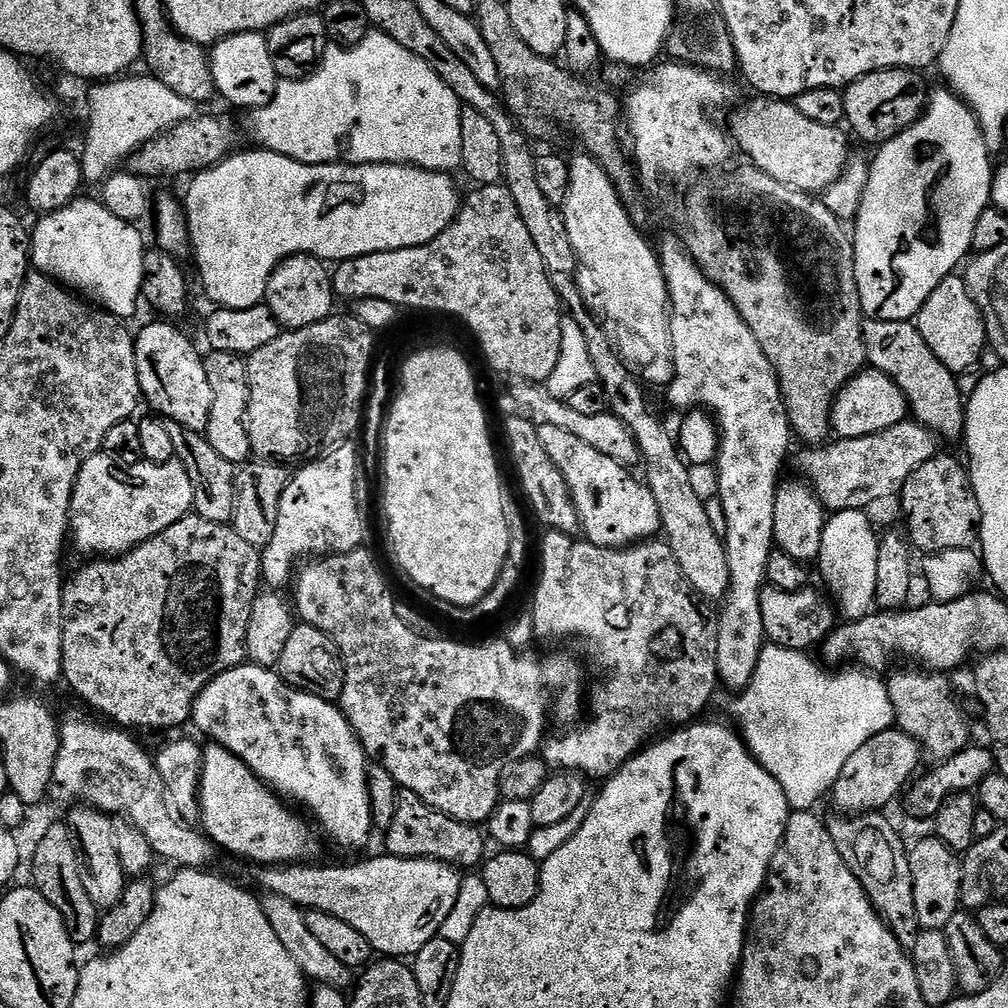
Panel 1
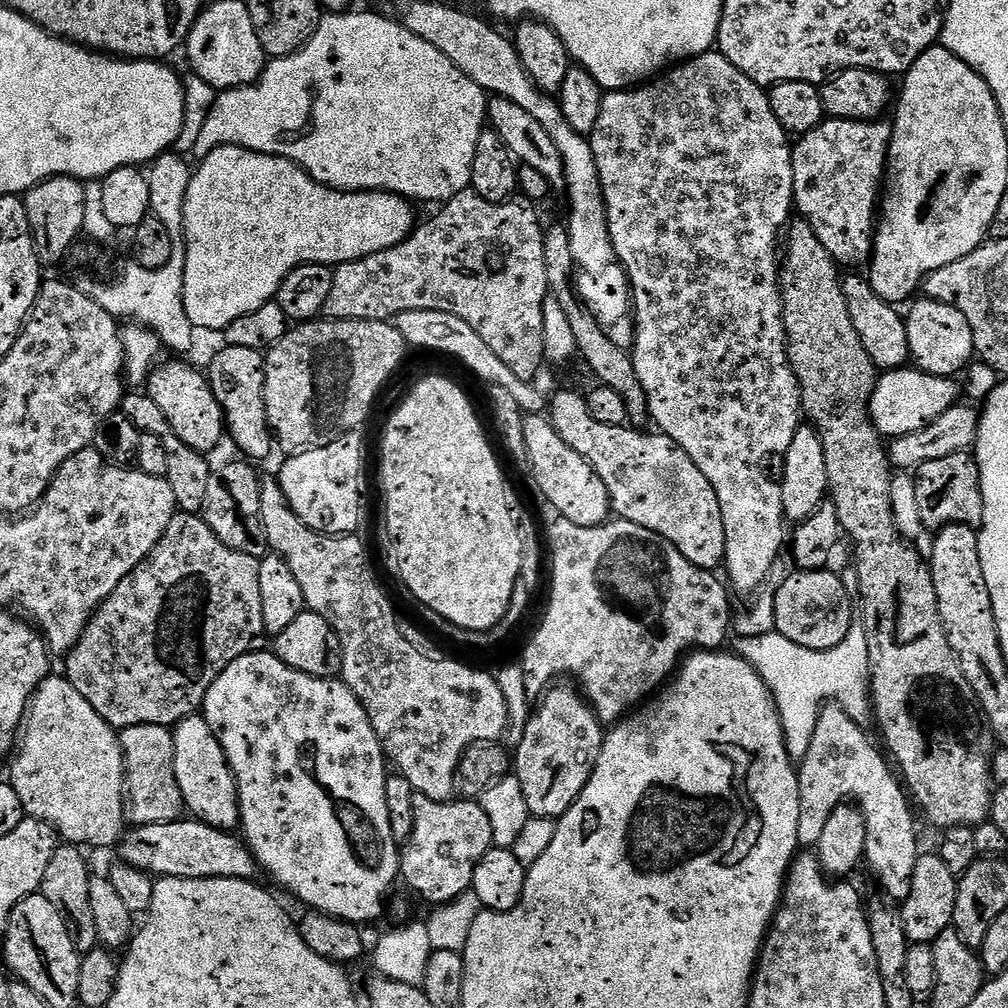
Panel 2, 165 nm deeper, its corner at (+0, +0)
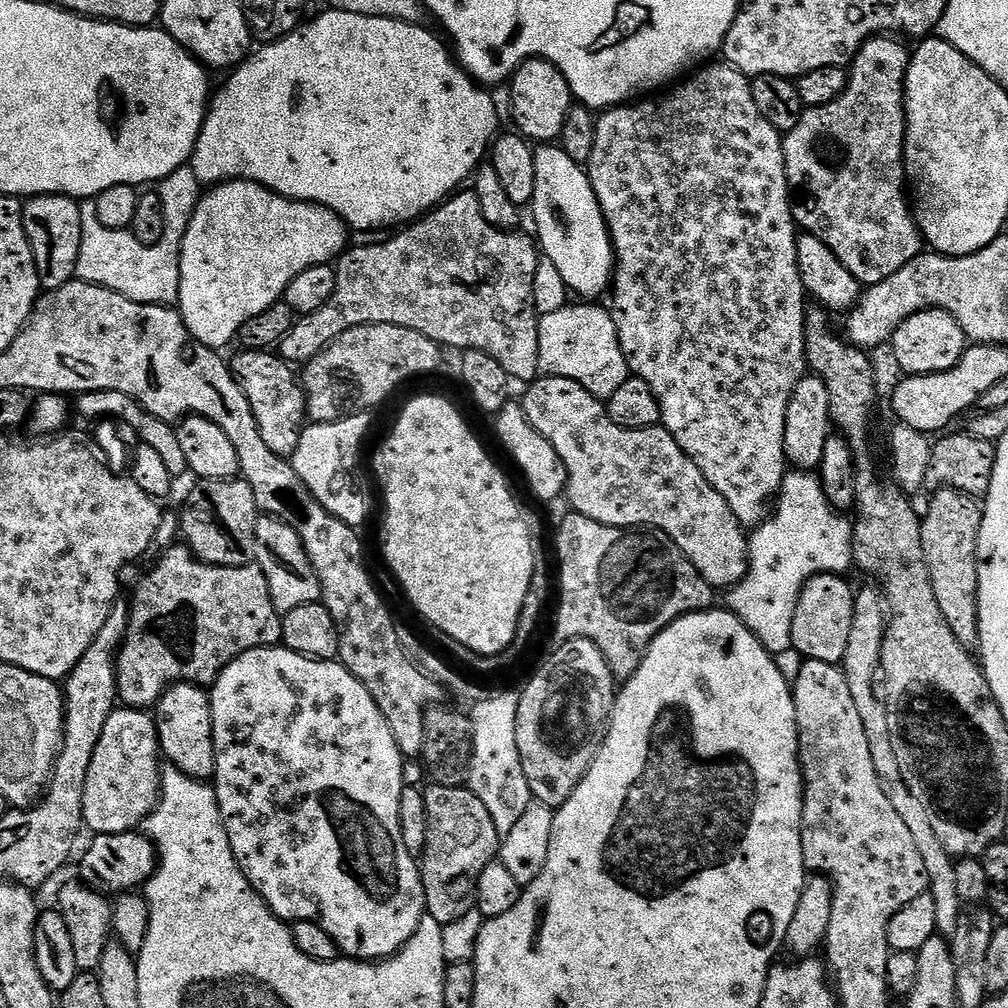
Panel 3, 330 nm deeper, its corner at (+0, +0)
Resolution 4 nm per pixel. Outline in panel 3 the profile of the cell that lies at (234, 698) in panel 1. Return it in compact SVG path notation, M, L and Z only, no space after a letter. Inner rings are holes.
M277 646L255 648L230 662L230 666L223 668L215 684L211 685L210 695L218 810L222 814L226 838L230 838L230 850L234 850L234 858L252 889L267 902L268 909L279 920L305 920L322 926L322 930L334 938L337 949L349 960L387 960L404 948L418 930L418 922L422 922L426 915L424 887L417 857L406 850L402 843L402 826L398 826L398 802L402 802L402 790L406 787L406 758L398 750L398 742L394 742L394 734L390 734L390 726L386 726L386 718L382 718L382 710L378 710L378 702L374 702L370 690L366 690L366 686L362 686L362 682L358 682L358 678L354 678L354 674L336 660L311 660L302 654L294 654L294 650Z

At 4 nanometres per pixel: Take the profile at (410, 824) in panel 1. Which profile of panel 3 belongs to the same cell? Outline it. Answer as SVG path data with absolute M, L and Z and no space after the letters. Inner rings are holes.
M429 783L423 789L423 794L426 802L426 850L424 855L419 857L418 867L424 887L424 906L427 915L445 925L458 922L458 918L473 911L478 878L482 870L486 870L486 866L490 866L497 859L502 837L495 829L485 803L468 786L455 788Z

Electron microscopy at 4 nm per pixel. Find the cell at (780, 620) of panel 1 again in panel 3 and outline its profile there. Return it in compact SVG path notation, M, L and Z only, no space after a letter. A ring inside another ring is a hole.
M827 572L812 576L800 592L792 619L792 647L804 660L843 665L846 646L850 643L850 626L854 626L856 592L840 574Z

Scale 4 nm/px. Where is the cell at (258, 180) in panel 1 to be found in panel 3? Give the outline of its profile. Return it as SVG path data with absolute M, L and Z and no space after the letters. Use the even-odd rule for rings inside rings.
M225 180L223 184L209 187L201 195L198 206L194 210L194 218L190 218L190 226L186 230L184 241L180 244L180 298L178 311L184 320L184 325L188 327L193 338L198 342L202 342L207 348L224 350L224 347L231 340L235 341L239 337L242 326L246 326L246 322L250 322L250 318L254 318L254 314L262 314L262 310L283 301L286 286L290 286L290 282L294 282L294 278L298 278L298 274L302 274L302 270L319 264L332 264L349 247L348 235L350 235L348 225L345 224L341 216L334 214L326 206L318 206L301 200L291 200L282 194L270 191L266 186L255 184L249 180Z

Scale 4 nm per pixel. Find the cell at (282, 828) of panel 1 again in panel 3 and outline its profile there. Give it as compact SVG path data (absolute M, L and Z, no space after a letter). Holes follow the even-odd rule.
M173 684L154 706L154 719L163 759L195 780L211 781L216 774L211 695L198 684Z

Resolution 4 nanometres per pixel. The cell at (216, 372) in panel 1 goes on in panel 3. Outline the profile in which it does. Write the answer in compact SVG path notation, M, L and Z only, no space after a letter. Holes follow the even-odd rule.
M240 350L236 357L231 357L230 367L240 389L246 394L246 402L250 402L250 410L254 410L254 418L258 422L258 430L262 430L266 446L270 446L274 454L291 458L294 450L298 450L298 438L304 433L308 414L308 401L304 398L297 373L296 376L292 373L295 372L293 365L281 360L272 350Z

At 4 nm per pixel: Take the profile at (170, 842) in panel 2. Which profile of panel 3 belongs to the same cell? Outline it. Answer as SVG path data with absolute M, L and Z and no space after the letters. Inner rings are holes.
M139 831L93 835L91 839L88 849L84 852L84 857L80 860L79 881L91 892L98 892L105 898L128 894L147 884L152 873L156 871L158 863L156 846L147 835L141 834Z

